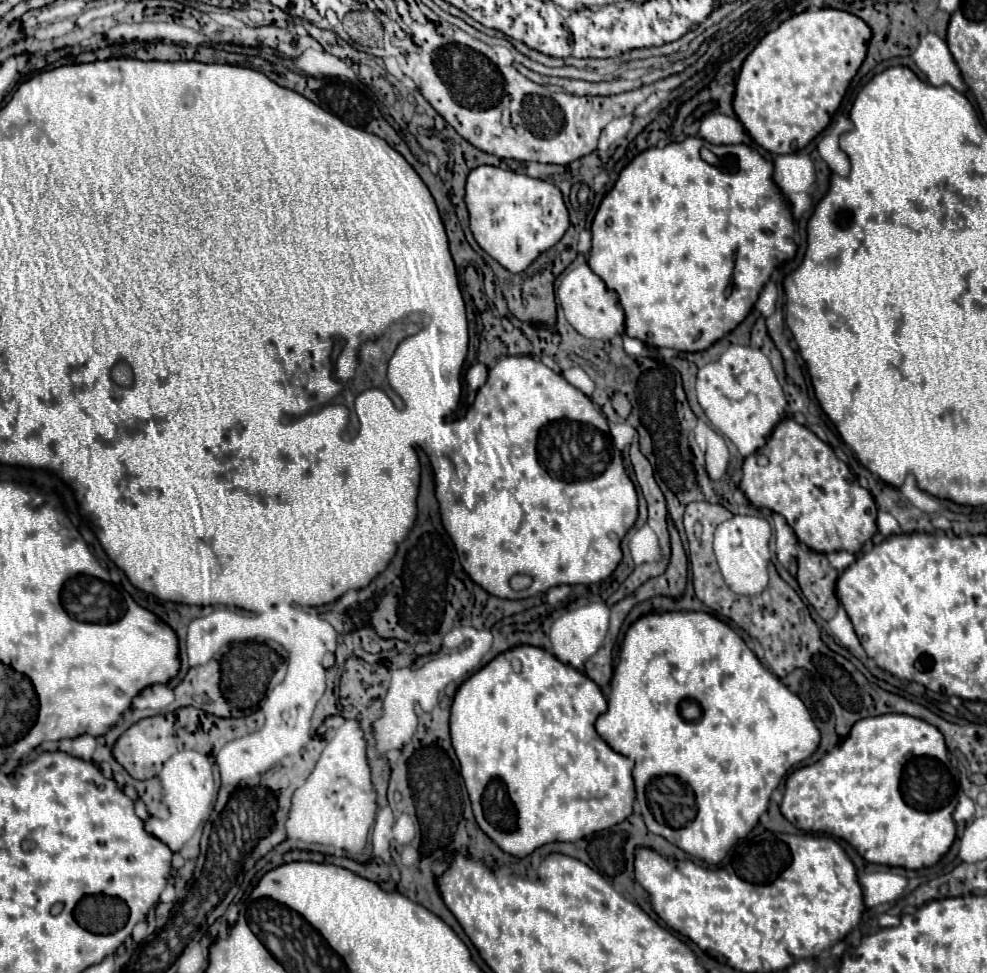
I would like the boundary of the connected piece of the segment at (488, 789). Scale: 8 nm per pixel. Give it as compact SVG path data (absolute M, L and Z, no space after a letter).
M521 644L521 646L515 646L515 648L509 648L509 650L501 652L491 662L487 662L481 670L477 670L465 684L461 684L461 688L457 690L455 700L453 700L451 740L453 740L453 748L455 748L455 754L457 754L459 764L461 764L461 776L465 780L465 786L467 786L467 792L469 792L469 800L471 800L471 806L473 806L475 820L477 820L479 828L503 852L513 854L517 858L523 858L523 856L531 854L535 848L539 848L547 842L553 842L553 840L575 842L575 840L579 840L587 834L605 830L607 826L615 826L615 824L623 822L623 818L627 818L633 812L633 800L635 800L635 786L633 786L633 778L631 778L633 760L615 752L595 732L595 718L605 710L607 710L607 702L605 702L599 686L591 678L587 678L579 670L559 662L547 650L537 648L537 646L529 646L529 644Z

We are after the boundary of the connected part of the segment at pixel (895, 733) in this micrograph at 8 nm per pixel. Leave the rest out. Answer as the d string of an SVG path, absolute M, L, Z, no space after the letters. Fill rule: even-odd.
M907 714L865 718L855 722L851 736L819 762L803 766L787 776L781 814L803 832L823 832L849 842L867 862L907 870L933 866L955 840L955 822L951 812L957 806L959 786L951 776L949 766L943 734L929 722Z

